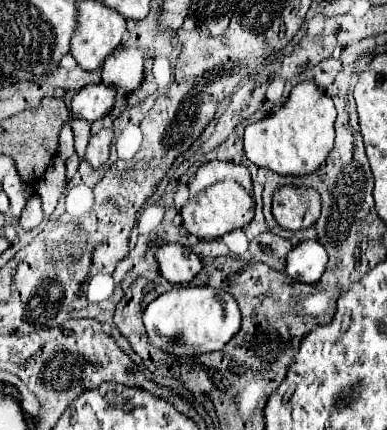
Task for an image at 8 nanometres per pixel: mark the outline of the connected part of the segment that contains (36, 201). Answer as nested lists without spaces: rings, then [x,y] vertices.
[[[33,193],[29,199],[27,199],[27,203],[25,203],[25,207],[23,207],[23,213],[21,213],[21,219],[19,219],[19,225],[23,227],[23,229],[33,229],[33,227],[37,227],[39,223],[43,221],[43,209],[41,209],[41,197],[37,195],[37,193]]]

